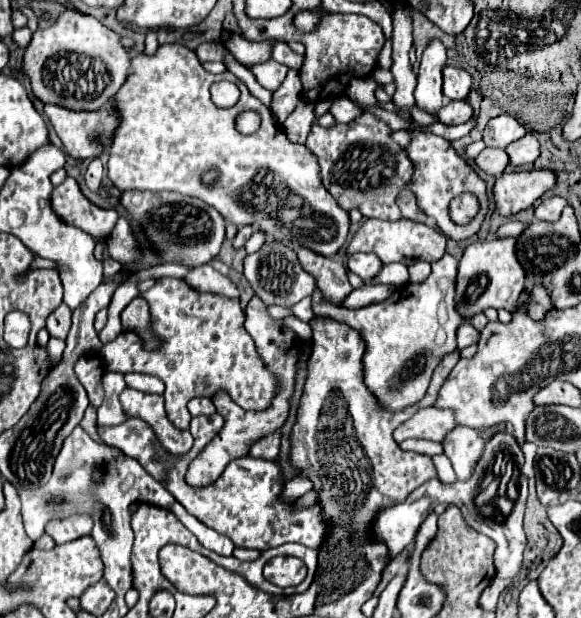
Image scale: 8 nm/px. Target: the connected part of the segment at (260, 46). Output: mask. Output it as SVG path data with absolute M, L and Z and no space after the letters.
M232 35L232 41L226 43L226 47L238 59L238 63L242 63L244 67L252 67L256 63L264 63L266 59L270 59L270 45L272 41L252 43L240 35Z

